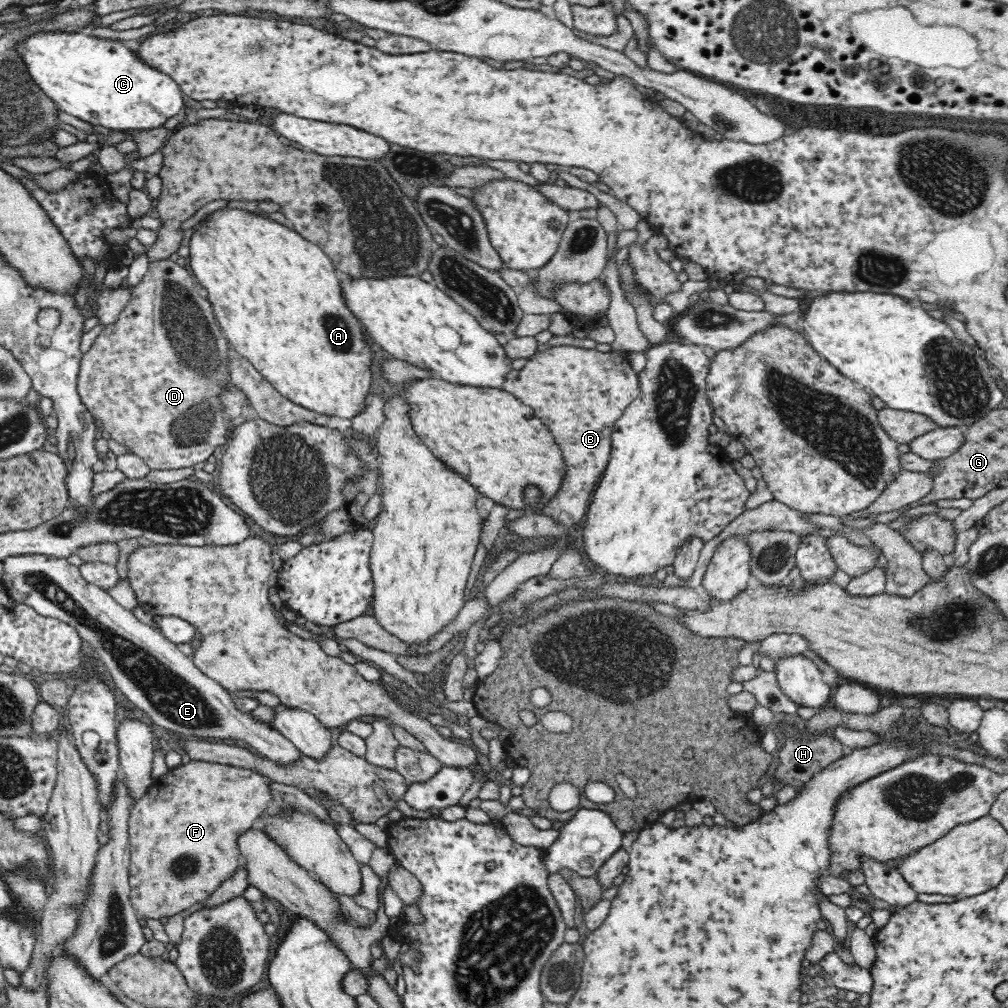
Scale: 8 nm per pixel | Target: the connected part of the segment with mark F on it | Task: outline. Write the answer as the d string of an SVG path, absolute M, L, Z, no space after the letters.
M190 760L155 778L149 790L135 802L128 819L130 898L137 915L157 920L179 915L208 898L228 880L243 862L237 838L254 828L272 792L270 779L258 771L205 760Z

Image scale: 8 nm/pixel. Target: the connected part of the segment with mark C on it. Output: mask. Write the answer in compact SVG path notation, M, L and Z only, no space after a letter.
M48 31L34 33L25 38L17 51L22 55L30 78L42 91L57 103L59 110L67 112L92 125L104 126L121 132L152 130L164 127L169 118L176 116L185 107L180 86L166 73L140 61L132 49L119 41L94 37L86 32L62 33Z

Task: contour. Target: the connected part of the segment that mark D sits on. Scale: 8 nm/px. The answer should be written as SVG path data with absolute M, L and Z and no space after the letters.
M169 258L150 260L143 278L137 285L131 287L131 291L130 302L126 308L123 308L117 321L105 326L96 336L89 350L82 354L78 376L76 376L76 391L82 399L82 403L86 405L86 409L104 425L102 430L108 432L112 439L120 445L130 448L130 451L140 457L151 470L188 468L200 462L206 462L217 448L225 445L226 433L229 430L228 419L224 418L224 413L220 410L220 384L224 380L228 382L230 379L228 372L228 354L230 352L228 352L228 346L224 344L223 330L219 327L213 313L210 299L206 300L206 292L202 292L202 286L194 284L194 276L191 276L190 272Z

